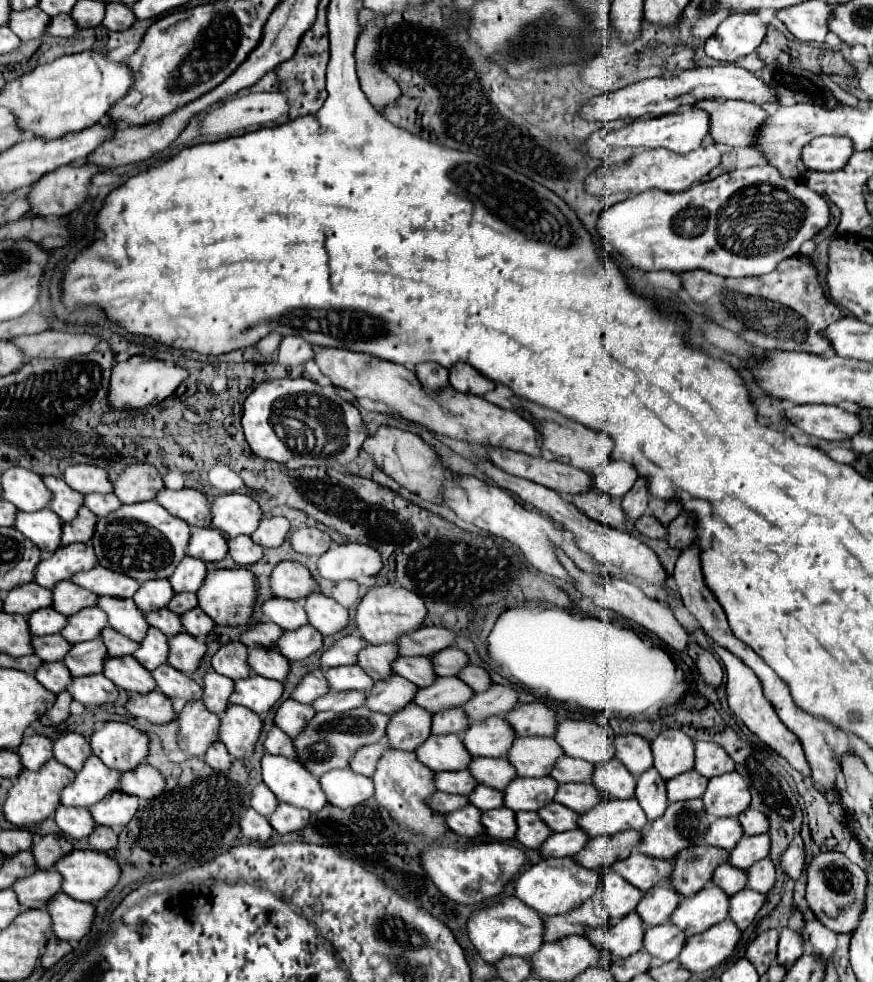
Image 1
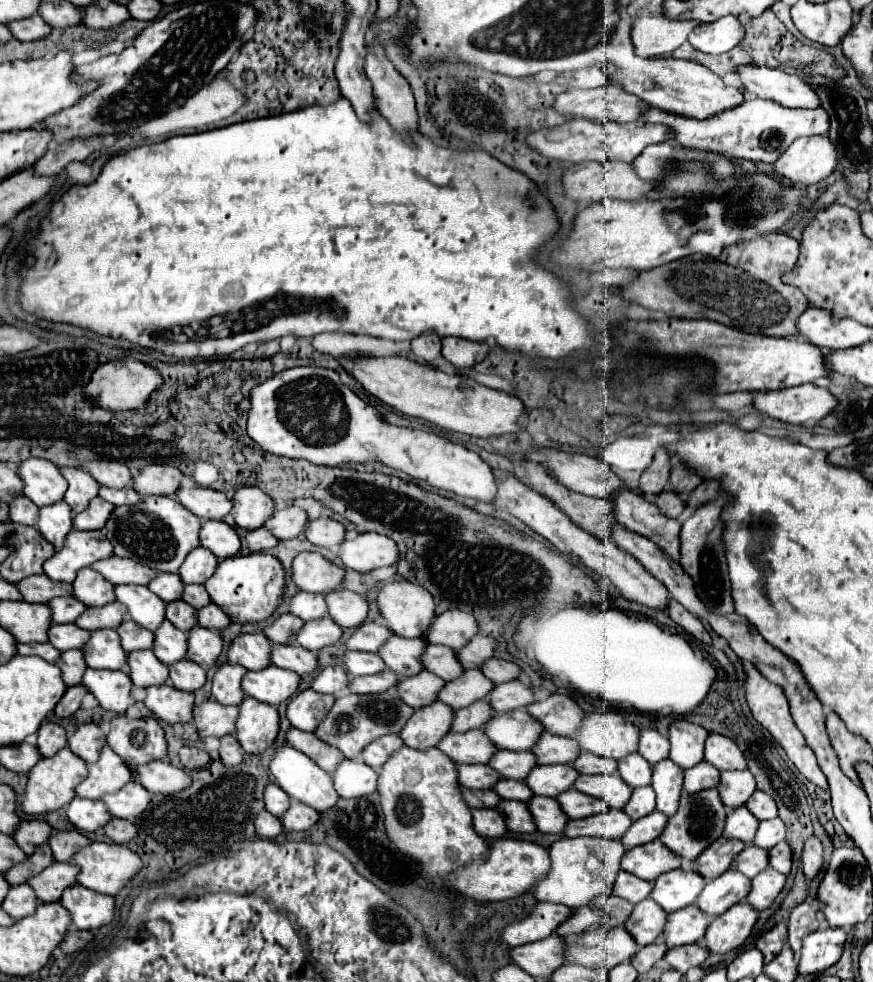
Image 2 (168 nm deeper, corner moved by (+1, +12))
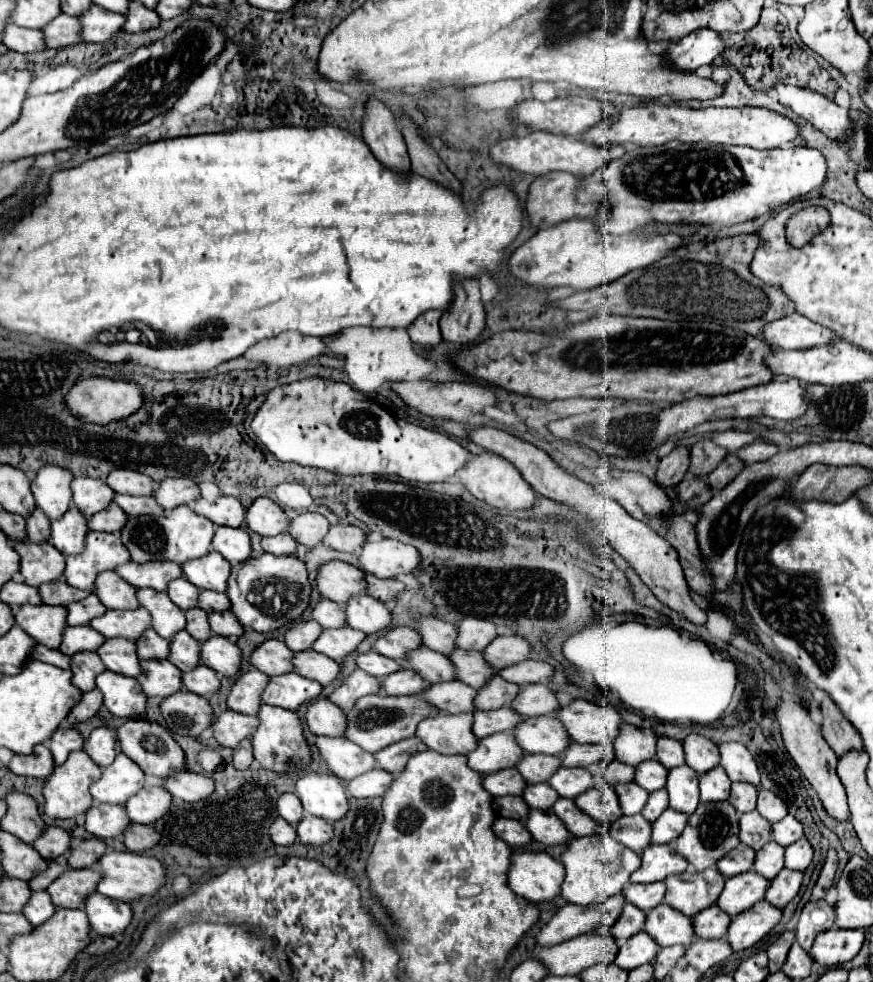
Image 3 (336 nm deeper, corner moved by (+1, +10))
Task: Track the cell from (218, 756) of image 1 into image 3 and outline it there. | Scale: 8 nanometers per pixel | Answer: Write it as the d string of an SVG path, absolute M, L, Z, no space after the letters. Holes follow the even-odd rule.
M245 739L243 743L239 743L239 747L235 747L233 753L233 767L235 769L247 769L253 763L253 749L249 739Z

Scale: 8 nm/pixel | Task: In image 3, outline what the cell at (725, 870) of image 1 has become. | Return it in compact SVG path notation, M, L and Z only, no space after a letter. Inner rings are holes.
M769 841L755 853L753 869L763 875L765 879L773 879L783 869L783 847Z

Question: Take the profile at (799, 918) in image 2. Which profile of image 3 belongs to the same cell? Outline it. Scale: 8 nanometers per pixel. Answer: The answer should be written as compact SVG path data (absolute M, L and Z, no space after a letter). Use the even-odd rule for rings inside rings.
M809 901L799 915L799 925L797 925L797 943L809 951L813 945L813 939L817 933L827 931L833 925L835 913L833 907L829 907L825 901Z

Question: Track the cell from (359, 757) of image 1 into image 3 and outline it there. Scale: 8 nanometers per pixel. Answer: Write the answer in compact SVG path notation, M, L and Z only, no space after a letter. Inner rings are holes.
M409 737L409 739L403 739L399 743L393 743L381 751L375 753L375 761L377 761L377 767L383 769L383 771L389 771L389 773L401 773L407 759L417 753L417 751L423 751L427 749L417 737Z

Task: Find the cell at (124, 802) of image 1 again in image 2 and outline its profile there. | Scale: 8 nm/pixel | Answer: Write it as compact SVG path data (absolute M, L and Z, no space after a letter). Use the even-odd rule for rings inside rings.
M131 781L119 793L103 797L103 803L107 805L107 809L111 811L113 817L135 821L151 803L151 795L141 783Z

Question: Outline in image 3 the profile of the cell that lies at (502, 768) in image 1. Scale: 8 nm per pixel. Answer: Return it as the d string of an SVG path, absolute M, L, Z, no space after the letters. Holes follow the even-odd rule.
M523 755L515 769L523 775L527 783L543 783L547 781L561 765L559 757L553 755Z

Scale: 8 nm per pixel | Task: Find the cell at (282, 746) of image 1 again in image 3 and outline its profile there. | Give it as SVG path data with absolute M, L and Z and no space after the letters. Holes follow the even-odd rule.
M315 737L311 747L317 749L317 753L329 765L331 773L335 773L343 781L355 779L375 767L375 759L371 753L363 751L359 745L343 737L341 739L339 737Z

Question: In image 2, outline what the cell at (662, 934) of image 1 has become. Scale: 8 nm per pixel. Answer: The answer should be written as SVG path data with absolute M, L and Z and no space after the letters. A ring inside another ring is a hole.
M689 905L667 917L663 937L669 947L697 943L703 939L707 927L709 927L709 917L695 905Z

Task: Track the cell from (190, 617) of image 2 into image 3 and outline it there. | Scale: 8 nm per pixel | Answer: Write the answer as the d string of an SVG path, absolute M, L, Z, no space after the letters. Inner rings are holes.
M193 607L193 609L185 611L185 617L187 617L185 631L191 637L195 637L199 643L203 643L211 635L211 629L209 629L209 623L207 623L207 613L199 607Z

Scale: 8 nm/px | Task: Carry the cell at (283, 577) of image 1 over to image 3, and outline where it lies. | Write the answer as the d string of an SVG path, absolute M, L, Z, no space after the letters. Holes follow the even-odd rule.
M329 561L317 569L317 589L321 597L337 603L347 603L353 595L365 591L363 571L343 561Z

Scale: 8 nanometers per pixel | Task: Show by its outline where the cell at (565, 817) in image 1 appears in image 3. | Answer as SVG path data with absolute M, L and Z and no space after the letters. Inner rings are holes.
M593 787L591 791L577 795L575 805L583 813L587 813L591 819L605 823L605 825L611 825L615 819L621 817L621 809L619 809L617 795L615 795L613 787L609 787L609 795L605 795L605 791L601 791L599 787Z

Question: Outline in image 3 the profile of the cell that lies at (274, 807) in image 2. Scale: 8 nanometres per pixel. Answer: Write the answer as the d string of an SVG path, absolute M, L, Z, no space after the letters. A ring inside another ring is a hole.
M283 793L283 795L279 797L277 811L279 811L279 815L281 815L287 823L291 823L291 825L297 825L297 823L301 821L301 817L303 817L303 807L301 807L301 803L299 803L299 797L293 795L293 793Z

